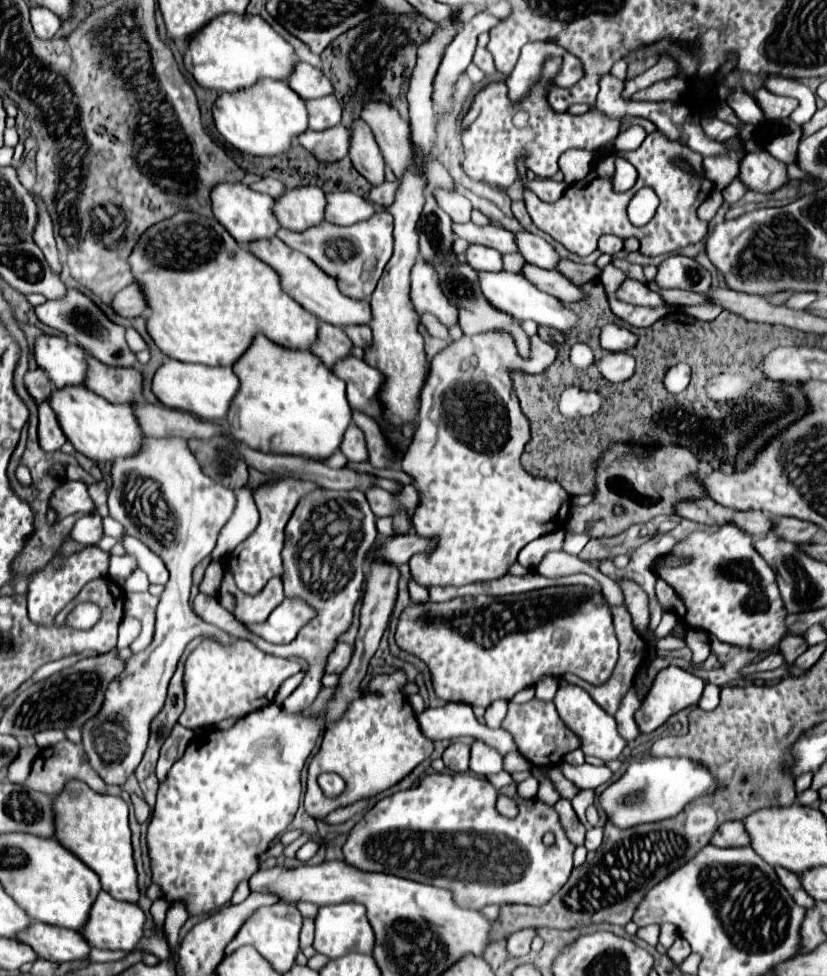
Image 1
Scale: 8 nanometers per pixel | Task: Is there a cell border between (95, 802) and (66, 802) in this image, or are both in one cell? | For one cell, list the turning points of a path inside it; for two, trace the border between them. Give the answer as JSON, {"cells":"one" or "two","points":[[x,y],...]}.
{"cells":"one","points":[[84,795]]}

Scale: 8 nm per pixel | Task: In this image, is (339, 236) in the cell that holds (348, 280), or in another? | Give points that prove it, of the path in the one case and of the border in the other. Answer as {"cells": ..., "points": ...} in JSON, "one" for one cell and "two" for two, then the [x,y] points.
{"cells":"one","points":[[335,255]]}

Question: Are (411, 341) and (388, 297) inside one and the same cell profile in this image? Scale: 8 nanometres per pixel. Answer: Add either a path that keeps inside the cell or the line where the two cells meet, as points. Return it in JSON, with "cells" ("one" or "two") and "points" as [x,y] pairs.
{"cells":"one","points":[[400,322]]}

